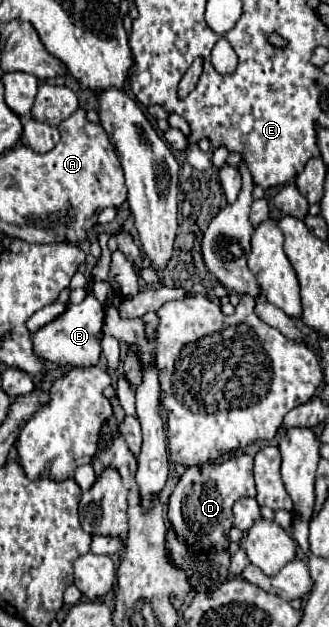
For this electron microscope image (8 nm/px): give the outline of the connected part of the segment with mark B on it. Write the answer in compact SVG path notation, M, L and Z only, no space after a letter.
M88 294L84 302L70 304L68 306L68 318L56 318L44 328L40 328L34 334L34 348L36 354L60 368L86 368L96 366L100 360L100 328L104 324L104 312L100 312L102 304L94 298L94 294Z

